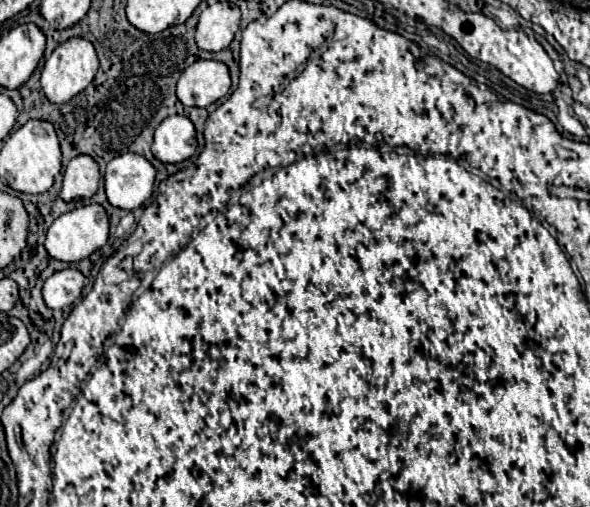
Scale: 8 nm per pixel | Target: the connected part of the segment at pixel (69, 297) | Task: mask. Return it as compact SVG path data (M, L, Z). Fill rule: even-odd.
M65 268L47 278L43 286L43 298L49 308L69 308L83 290L85 276L75 268Z

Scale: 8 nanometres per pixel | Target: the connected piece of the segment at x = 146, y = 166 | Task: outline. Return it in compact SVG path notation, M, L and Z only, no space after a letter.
M121 154L105 168L105 192L113 206L135 210L153 194L157 170L141 154Z

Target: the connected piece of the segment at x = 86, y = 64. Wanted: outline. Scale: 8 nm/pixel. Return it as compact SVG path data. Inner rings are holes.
M69 38L69 40L61 42L53 50L53 54L47 58L43 72L41 72L41 88L49 100L53 100L57 104L69 102L75 94L79 94L81 90L87 88L87 84L93 82L97 68L99 68L99 60L97 60L97 52L95 52L93 44L85 38Z

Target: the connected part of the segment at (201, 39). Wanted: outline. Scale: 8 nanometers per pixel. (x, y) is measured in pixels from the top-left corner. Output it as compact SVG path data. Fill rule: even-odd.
M215 2L207 6L197 22L195 42L201 50L219 52L231 44L239 30L241 10L229 2Z

